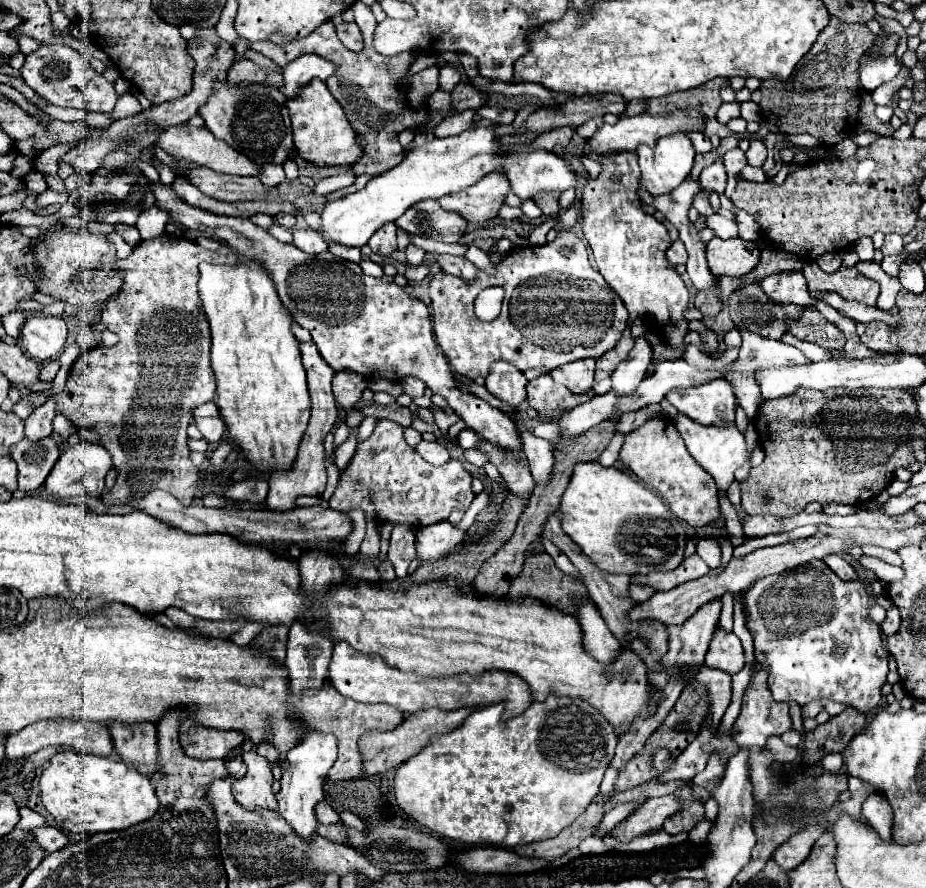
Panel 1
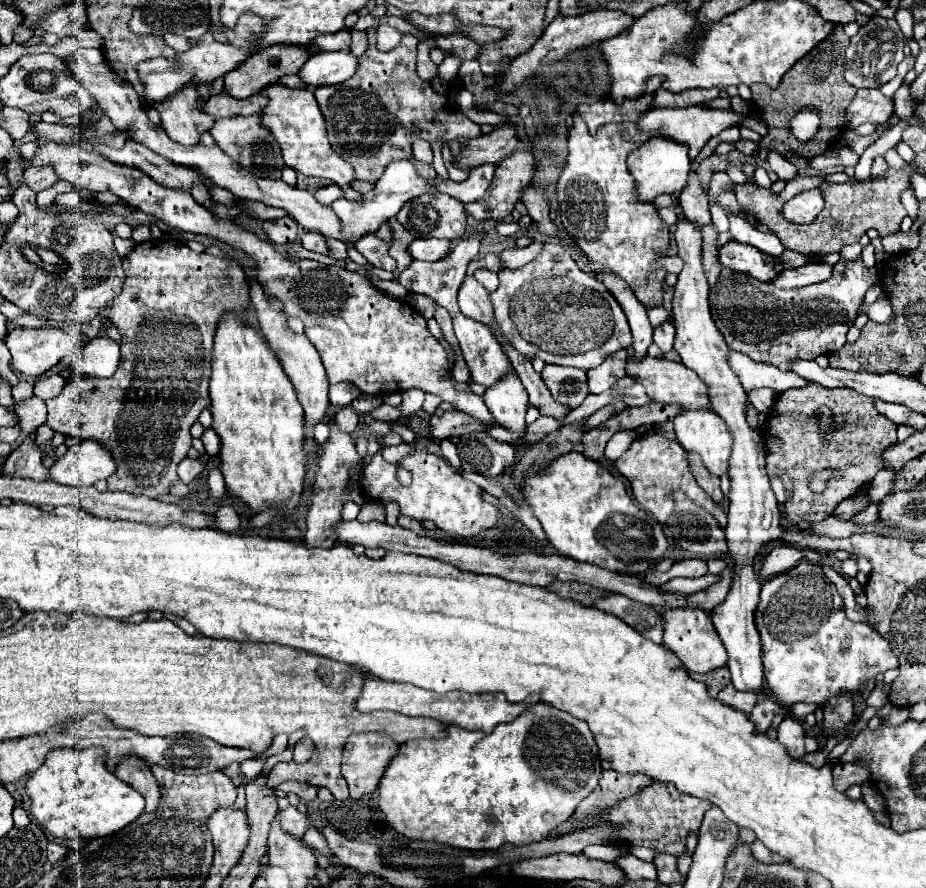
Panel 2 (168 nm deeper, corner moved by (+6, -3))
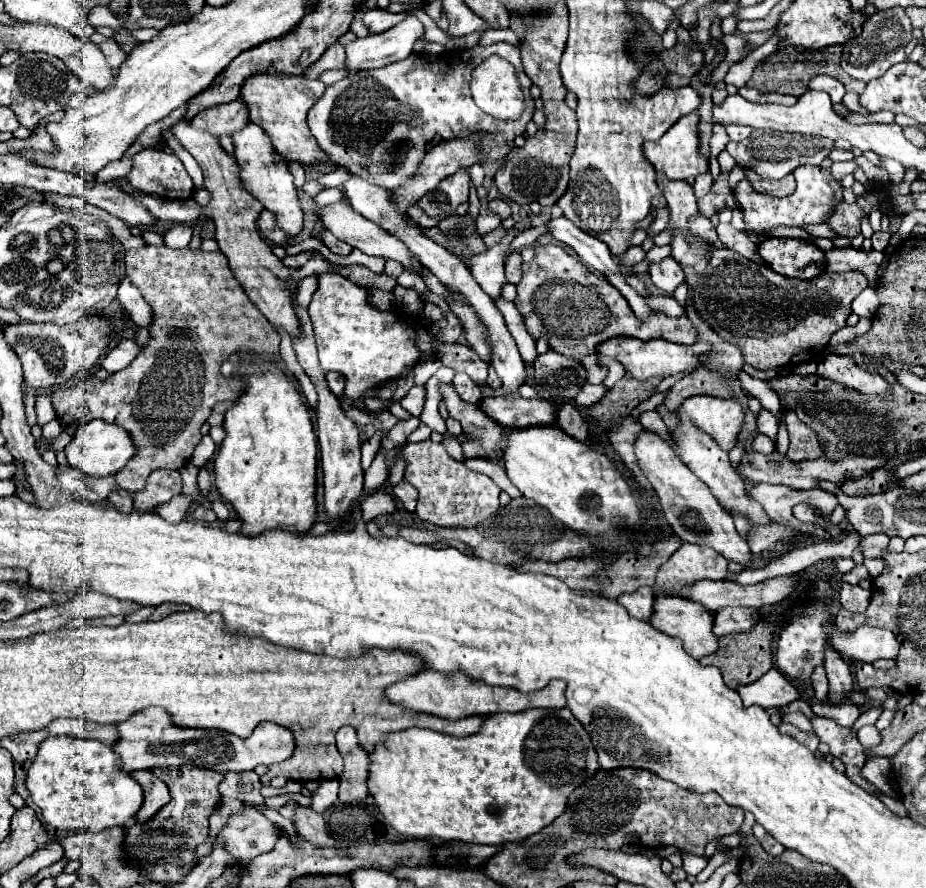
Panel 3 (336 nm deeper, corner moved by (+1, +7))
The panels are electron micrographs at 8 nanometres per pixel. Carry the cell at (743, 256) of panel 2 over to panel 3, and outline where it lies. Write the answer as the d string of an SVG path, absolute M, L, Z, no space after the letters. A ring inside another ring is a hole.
M767 238L759 244L759 254L771 270L793 278L817 278L825 272L825 252L807 240Z

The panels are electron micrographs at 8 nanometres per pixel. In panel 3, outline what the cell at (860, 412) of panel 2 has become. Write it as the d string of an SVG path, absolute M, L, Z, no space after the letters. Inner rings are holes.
M793 412L785 414L785 424L789 430L789 440L791 440L789 450L787 450L789 460L799 462L799 460L823 456L823 450L819 446L817 436L813 434L813 430L809 430L805 424L801 424Z

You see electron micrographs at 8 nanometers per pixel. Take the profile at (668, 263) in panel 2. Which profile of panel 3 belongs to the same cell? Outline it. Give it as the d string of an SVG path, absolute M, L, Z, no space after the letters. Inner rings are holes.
M671 256L661 260L659 264L651 264L651 282L665 294L673 294L675 288L685 282L683 278L683 268Z

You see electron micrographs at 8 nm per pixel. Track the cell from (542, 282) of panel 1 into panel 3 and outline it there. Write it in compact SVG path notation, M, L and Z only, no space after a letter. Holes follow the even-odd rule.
M555 244L535 248L535 260L523 264L523 280L517 286L517 294L519 298L515 306L523 314L529 334L533 338L547 336L549 348L569 358L597 354L595 346L615 336L633 336L639 340L663 338L685 346L697 342L697 336L693 336L693 324L685 320L685 314L669 318L661 312L653 312L649 320L637 320L617 288Z

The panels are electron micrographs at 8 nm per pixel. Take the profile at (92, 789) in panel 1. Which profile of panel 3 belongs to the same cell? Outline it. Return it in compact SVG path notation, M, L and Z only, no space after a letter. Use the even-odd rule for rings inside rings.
M49 736L39 746L25 786L41 808L43 822L57 830L101 832L109 826L123 826L143 804L141 786L121 770L121 758L111 746L73 736Z

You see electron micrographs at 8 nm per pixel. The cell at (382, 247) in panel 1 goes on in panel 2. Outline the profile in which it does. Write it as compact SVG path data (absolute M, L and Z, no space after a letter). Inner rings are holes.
M368 234L368 236L360 238L360 240L356 242L356 248L364 254L364 258L366 258L372 266L384 268L384 270L388 270L388 272L396 270L396 262L394 262L394 258L388 254L388 244L386 244L382 238L378 238L376 234Z

